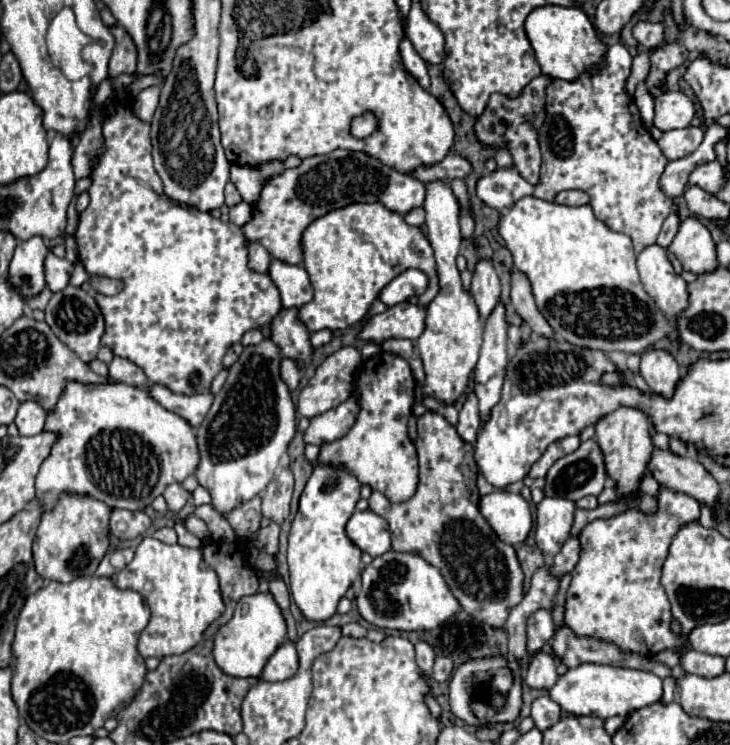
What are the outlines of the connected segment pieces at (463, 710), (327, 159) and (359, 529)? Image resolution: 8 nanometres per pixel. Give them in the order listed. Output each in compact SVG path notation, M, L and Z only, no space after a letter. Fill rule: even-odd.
M490 656L490 658L478 658L468 660L462 666L458 666L450 678L450 708L456 718L470 726L480 726L480 722L474 718L470 710L472 696L476 694L472 690L472 674L486 674L490 670L496 670L500 666L508 666L508 656Z
M334 150L330 154L324 156L312 156L312 158L304 158L302 164L298 168L292 170L284 170L282 176L276 176L272 180L266 182L260 200L254 204L254 216L252 220L242 226L242 232L246 236L248 242L262 242L262 246L278 260L282 262L290 262L290 264L300 264L302 262L302 232L320 216L326 216L332 210L344 208L348 204L356 204L356 202L380 202L384 204L388 210L404 216L414 208L420 208L422 200L424 200L424 184L420 180L416 180L410 174L402 174L396 168L390 168L386 164L382 164L380 160L374 160L372 156L366 156L364 152L350 152L350 150Z
M372 510L354 512L346 524L346 534L362 552L368 552L372 558L390 550L388 524Z

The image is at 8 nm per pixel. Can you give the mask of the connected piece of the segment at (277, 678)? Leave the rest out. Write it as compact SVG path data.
M286 640L270 656L260 678L268 680L268 682L282 682L282 680L288 680L290 676L294 676L296 670L298 670L298 654L296 654L294 644L290 640Z

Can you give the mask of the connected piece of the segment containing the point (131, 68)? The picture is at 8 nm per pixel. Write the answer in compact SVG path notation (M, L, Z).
M112 26L110 32L116 38L116 46L112 50L112 58L110 58L110 76L118 76L118 74L134 74L136 72L136 64L138 64L138 50L134 40L130 38L130 34L122 28L122 26Z

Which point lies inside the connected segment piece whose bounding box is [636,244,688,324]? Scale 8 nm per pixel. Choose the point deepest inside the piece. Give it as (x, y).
(664, 286)

